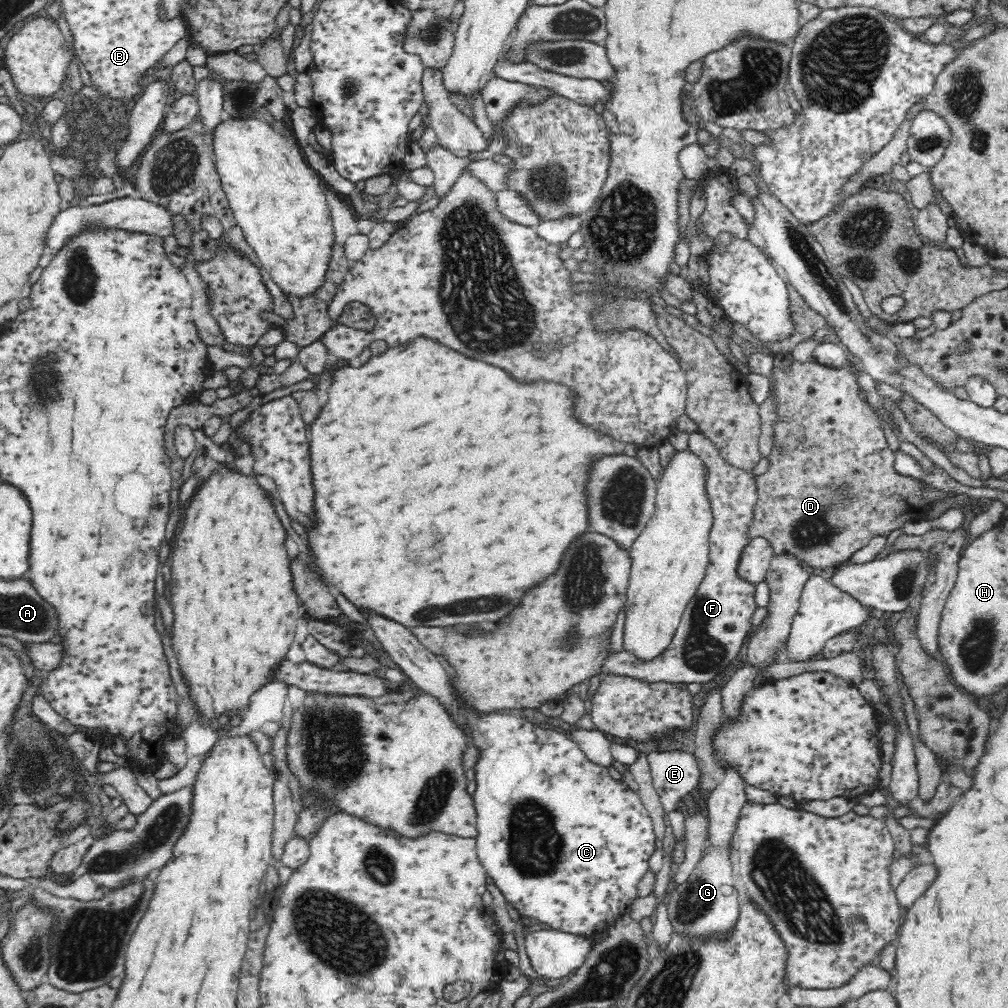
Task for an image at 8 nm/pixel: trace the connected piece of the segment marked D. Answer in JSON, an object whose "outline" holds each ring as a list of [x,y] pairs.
{"outline":[[[795,360],[790,374],[784,374],[781,370],[773,369],[768,375],[771,389],[769,397],[776,399],[776,414],[778,418],[774,424],[772,451],[764,466],[756,472],[756,483],[758,483],[758,504],[756,504],[754,520],[750,526],[751,537],[764,537],[770,541],[774,555],[788,551],[796,554],[803,560],[803,563],[809,569],[826,569],[836,568],[836,566],[847,561],[854,552],[860,548],[868,546],[868,542],[874,536],[887,536],[895,529],[901,528],[906,522],[920,519],[925,515],[926,510],[931,507],[926,499],[922,499],[922,484],[912,476],[904,476],[894,469],[894,450],[890,449],[881,421],[870,409],[868,402],[860,398],[860,374],[861,365],[854,363],[845,363],[840,367],[829,367],[815,363],[800,363]]]}

